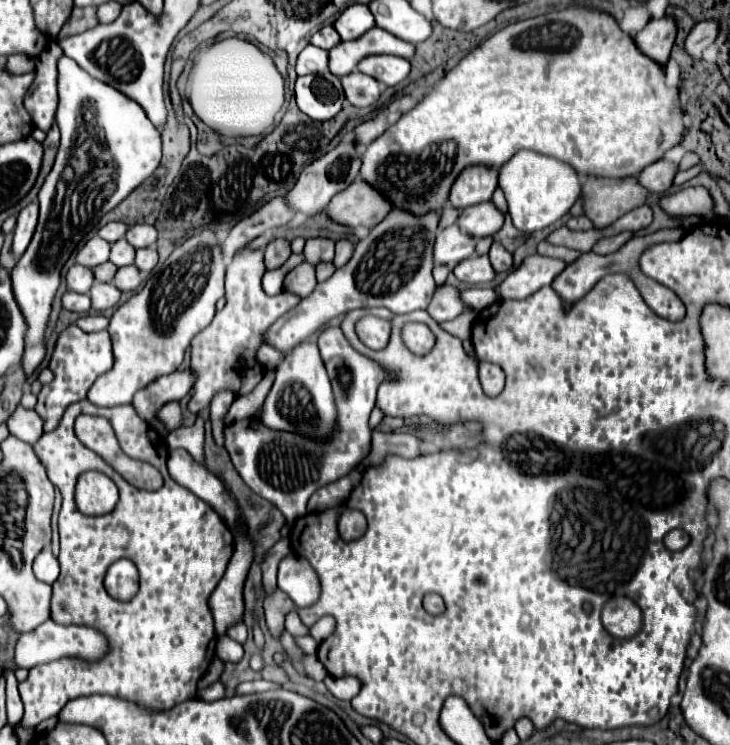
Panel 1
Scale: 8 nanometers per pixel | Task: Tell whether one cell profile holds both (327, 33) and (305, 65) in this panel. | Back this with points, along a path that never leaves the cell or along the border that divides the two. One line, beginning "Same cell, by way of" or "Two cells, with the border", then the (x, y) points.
Two cells, with the border (310, 44), (313, 44), (318, 48), (323, 48), (324, 50), (328, 51)

